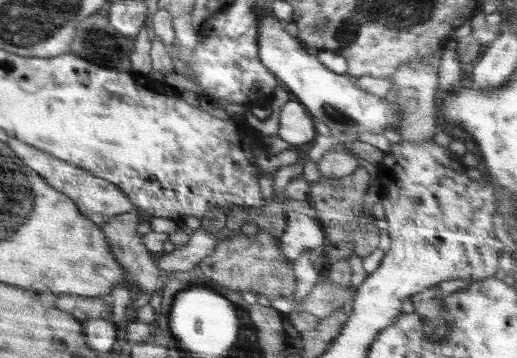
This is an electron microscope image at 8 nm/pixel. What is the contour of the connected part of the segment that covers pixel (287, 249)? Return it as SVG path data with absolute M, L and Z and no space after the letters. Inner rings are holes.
M291 211L287 214L287 226L285 230L285 234L278 238L279 247L281 247L281 253L285 254L287 257L287 261L291 263L291 266L294 264L294 260L301 256L301 253L304 249L312 248L316 249L318 252L321 249L323 242L325 241L324 234L321 230L317 221L311 219L309 216L297 212Z

